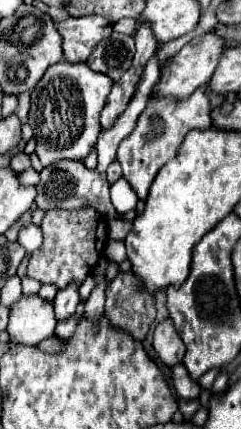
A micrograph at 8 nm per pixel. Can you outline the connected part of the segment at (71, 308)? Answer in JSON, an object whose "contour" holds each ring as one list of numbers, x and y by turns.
{"contour":[[71,283,71,287,67,287,63,291,57,291,57,295,53,299,53,309,55,309,55,319,57,321,69,319,75,313,75,307,79,303,77,289,79,289,79,285]]}

